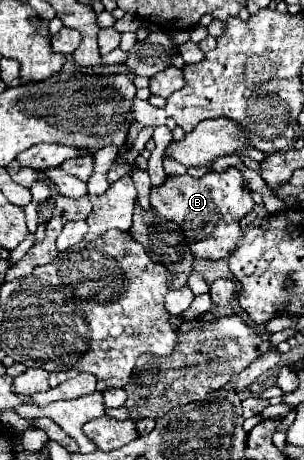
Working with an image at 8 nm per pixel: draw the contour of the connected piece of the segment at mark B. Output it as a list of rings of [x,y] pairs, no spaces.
[[[229,167],[223,173],[207,173],[203,177],[179,175],[169,177],[161,187],[155,187],[149,195],[151,207],[165,219],[175,221],[189,243],[195,257],[201,259],[225,259],[229,257],[241,239],[241,219],[253,211],[253,191],[245,185],[243,173],[237,167]]]

